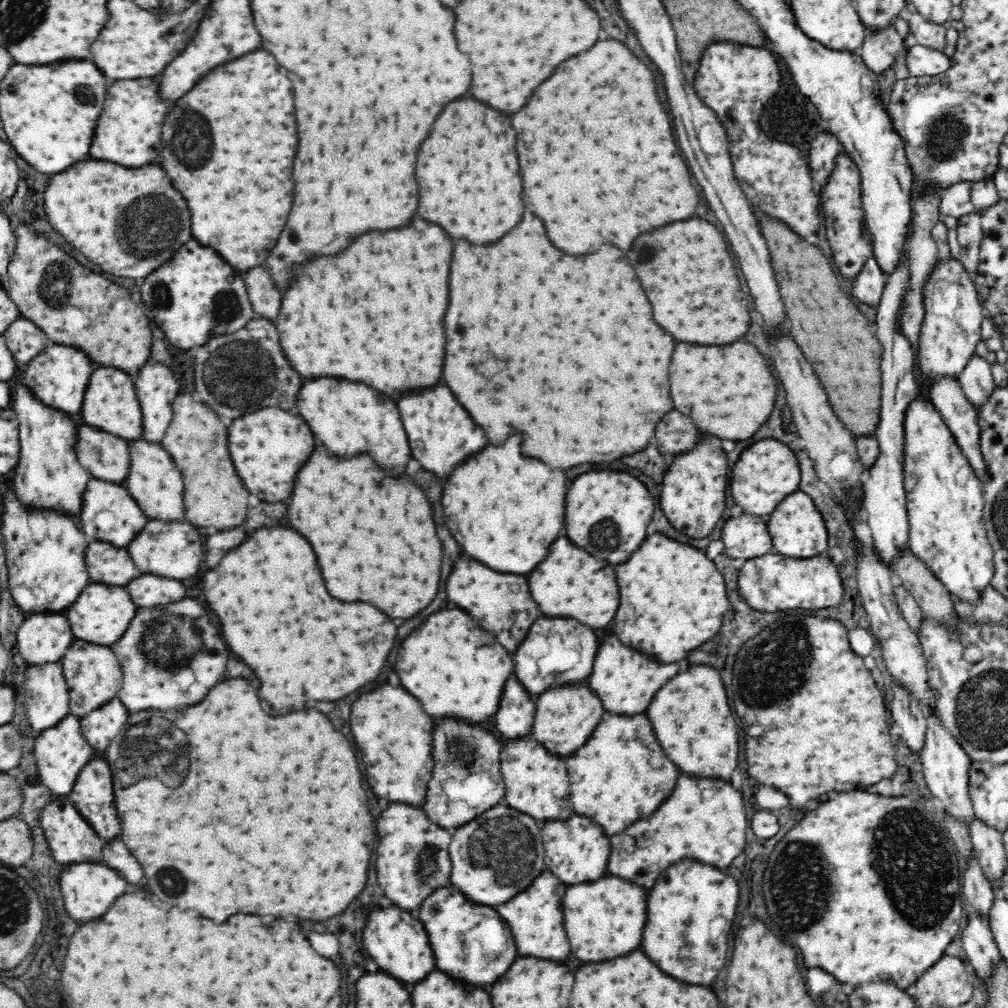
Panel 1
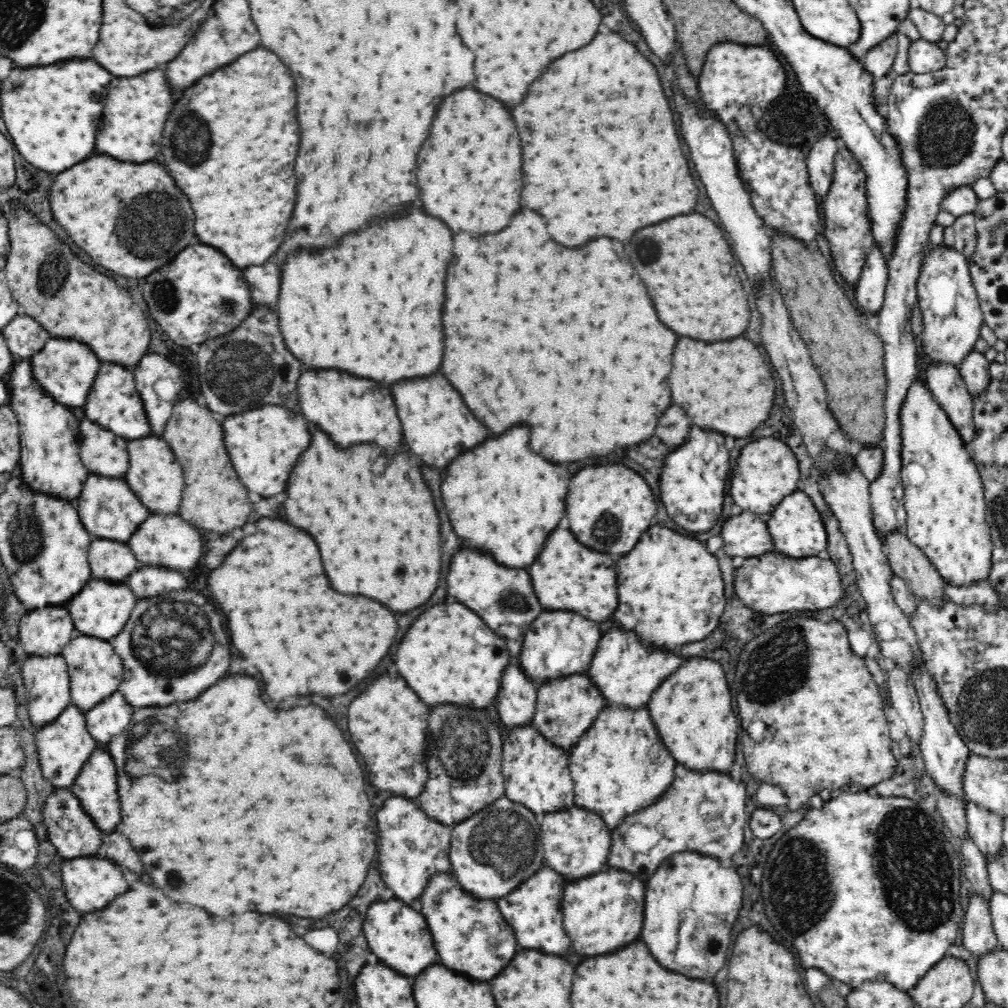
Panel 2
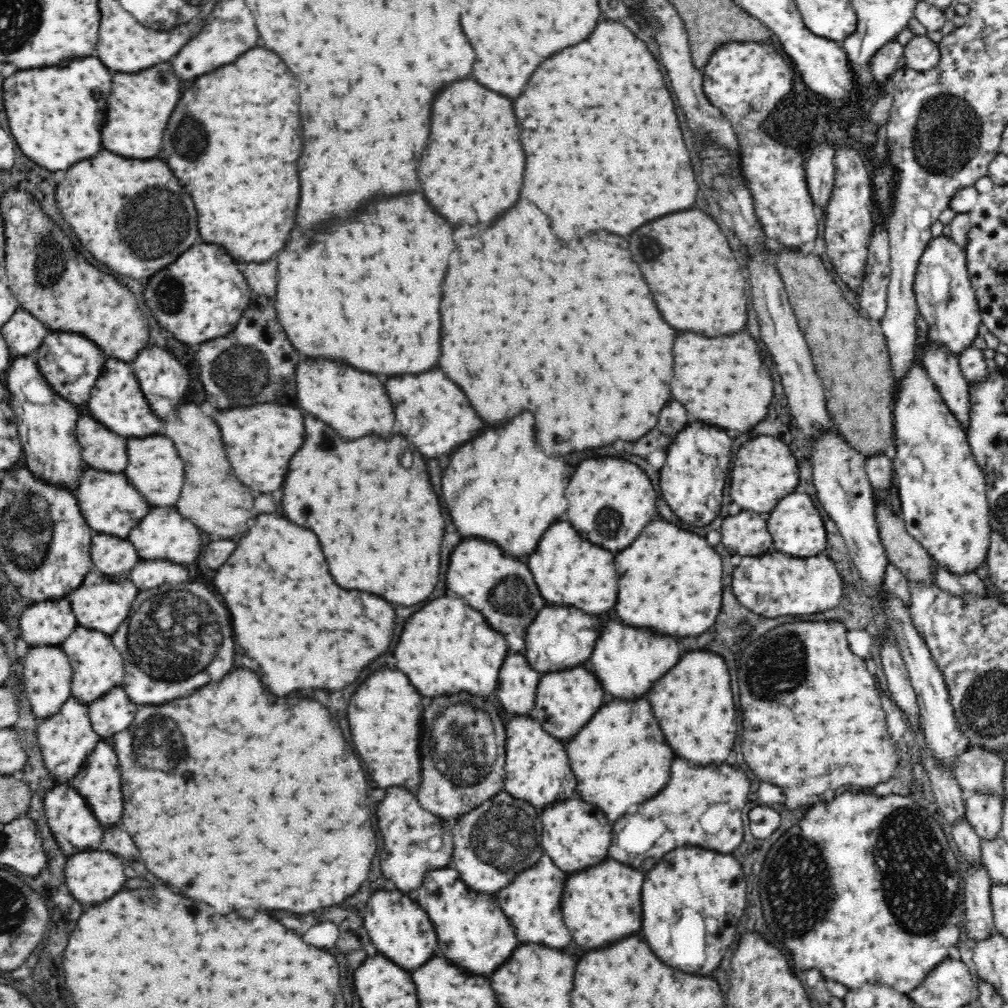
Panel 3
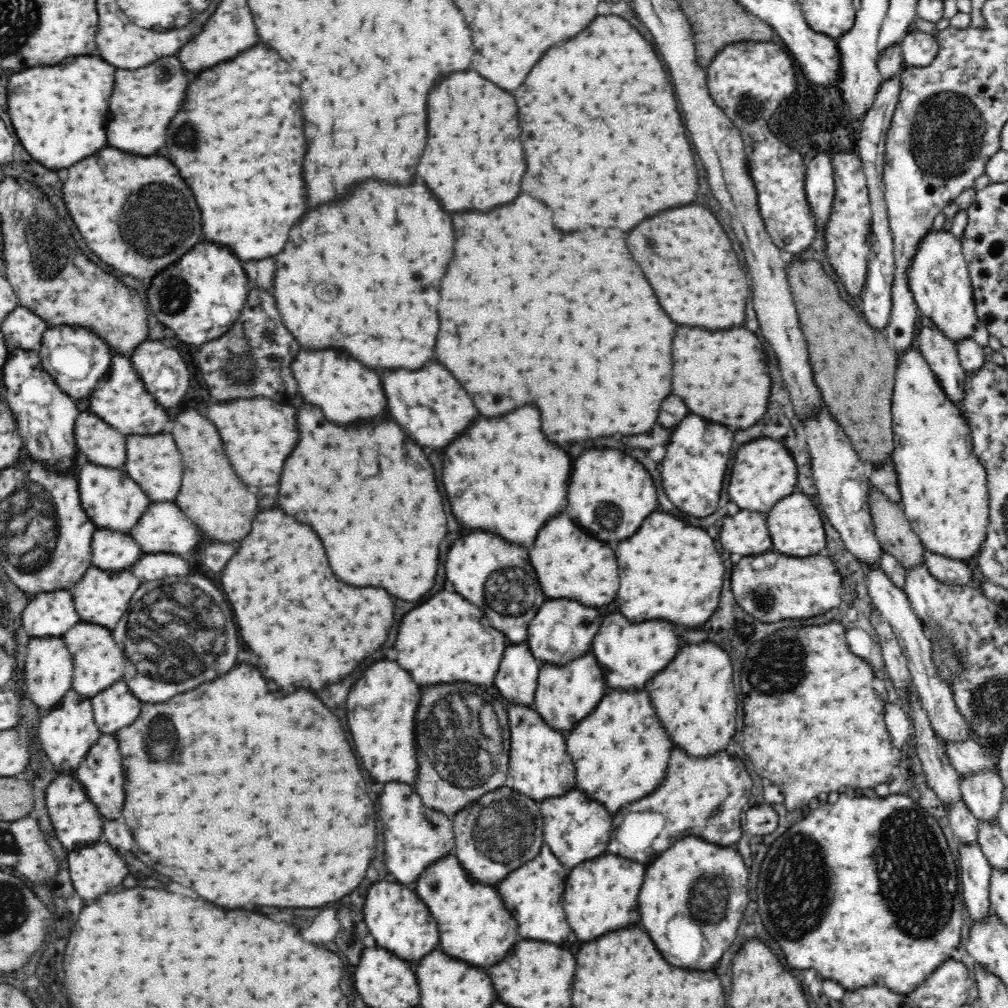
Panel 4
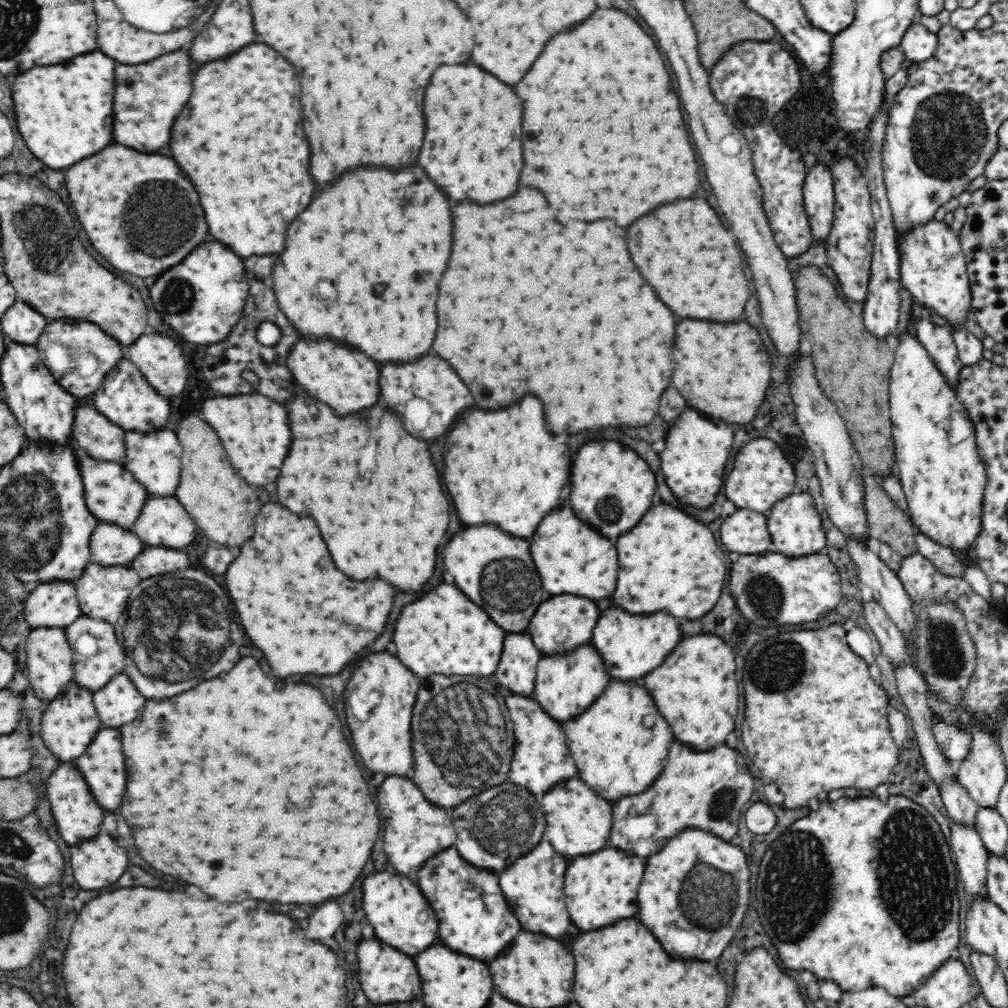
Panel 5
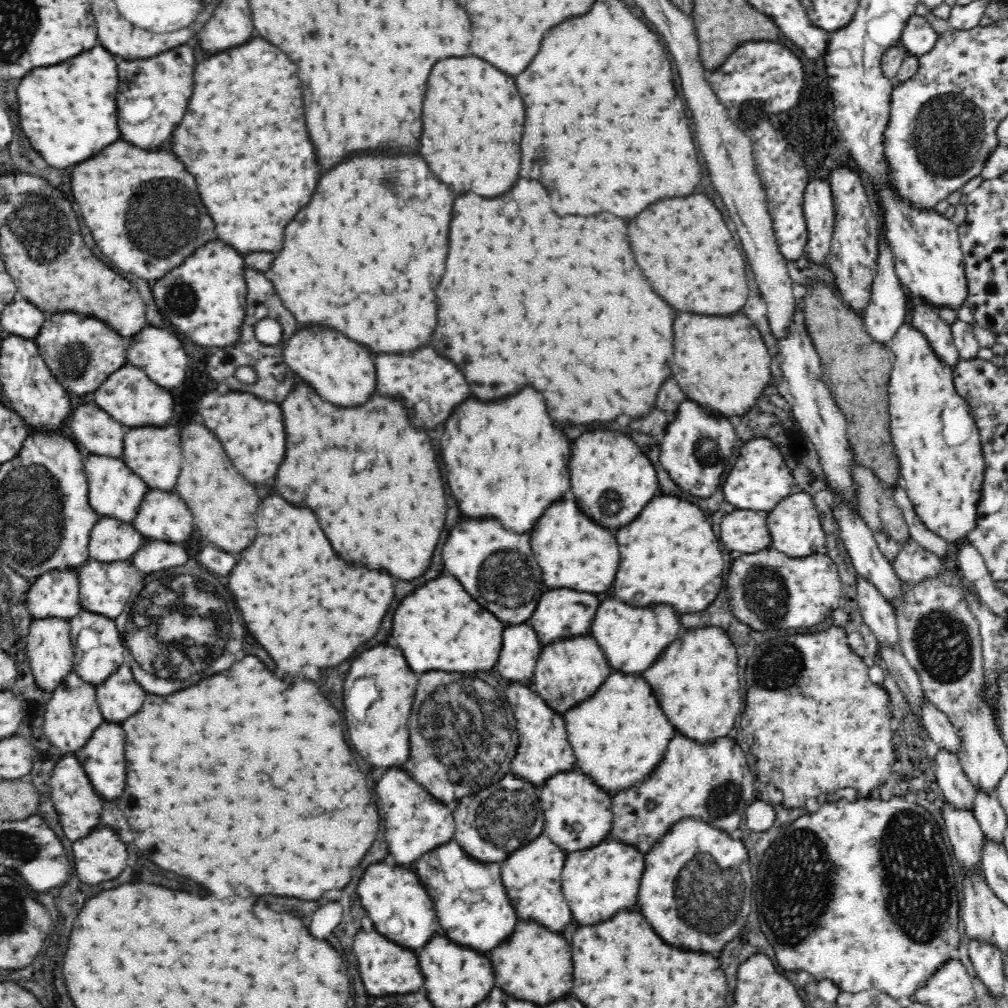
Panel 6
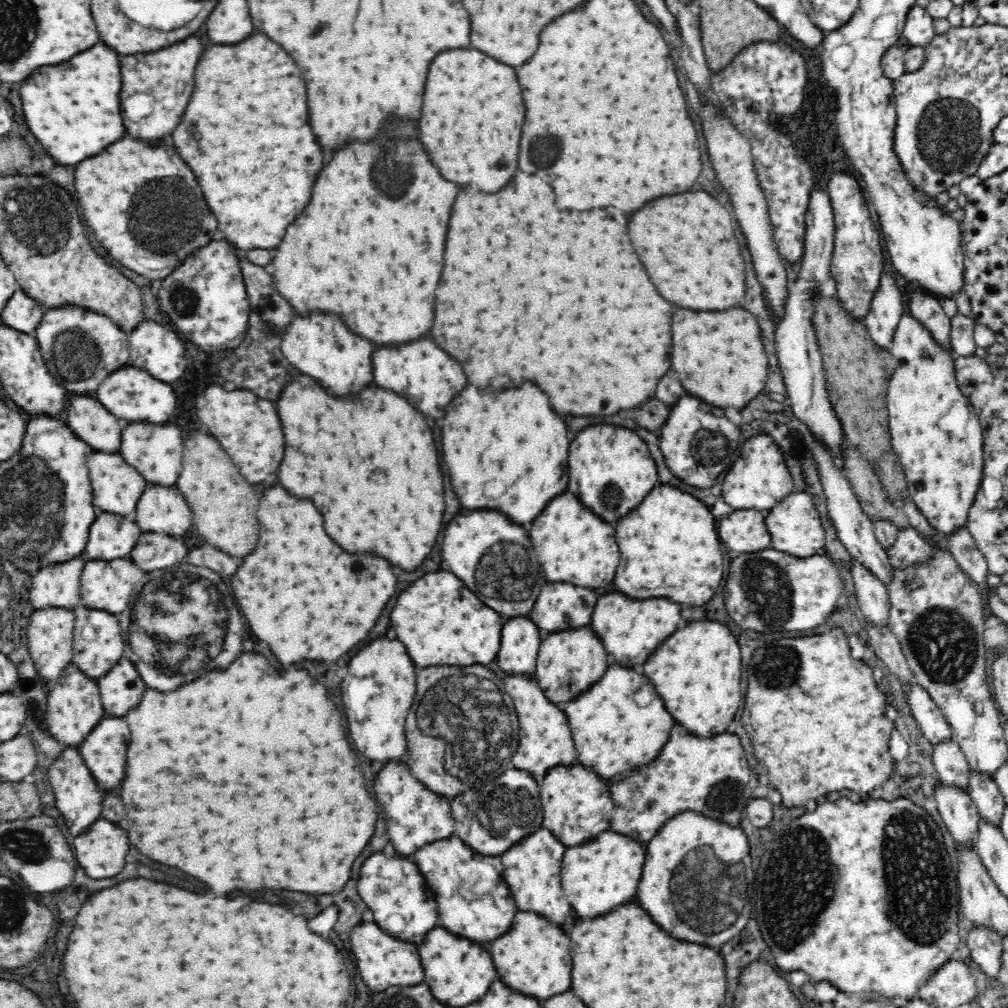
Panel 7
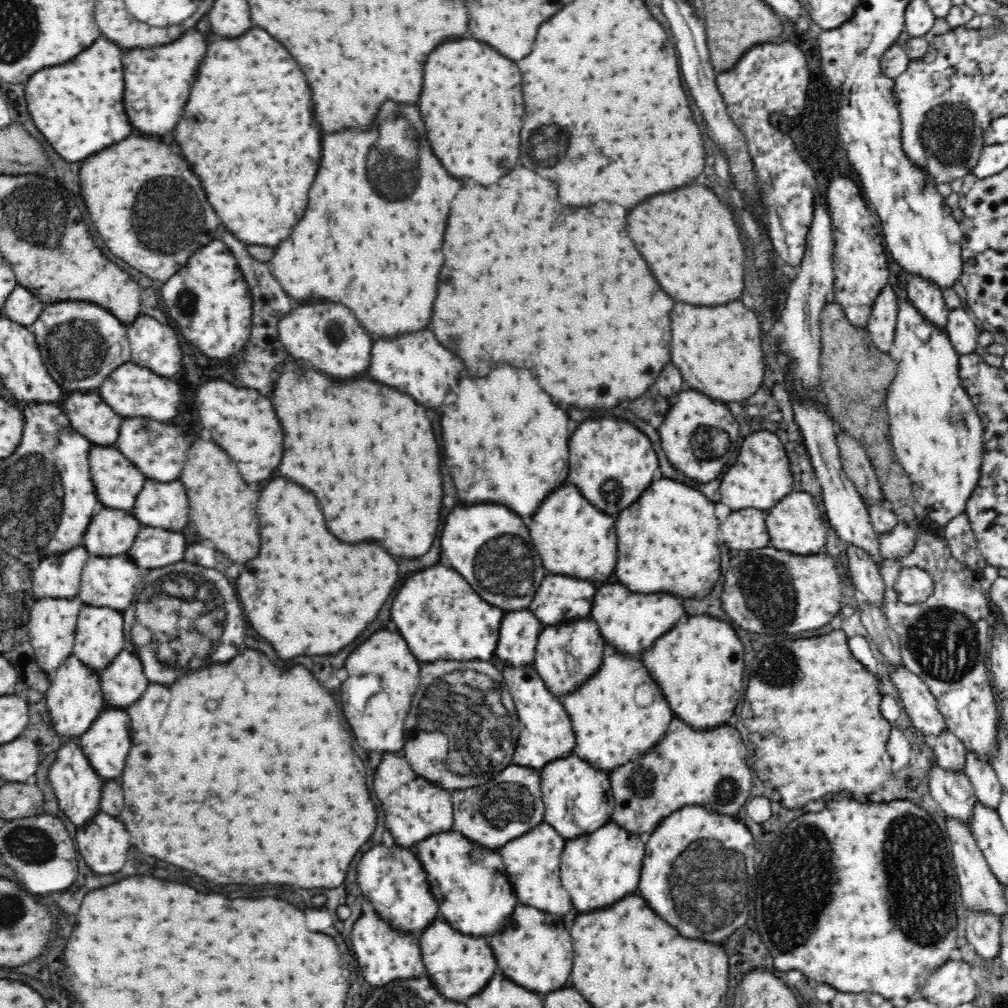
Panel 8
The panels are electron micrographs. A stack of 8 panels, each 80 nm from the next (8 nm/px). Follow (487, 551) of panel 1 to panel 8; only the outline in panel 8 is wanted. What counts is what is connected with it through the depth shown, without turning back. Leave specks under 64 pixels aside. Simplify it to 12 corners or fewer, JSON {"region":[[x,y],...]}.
{"region":[[530,370],[440,412],[464,504],[526,518],[566,482],[568,416]]}

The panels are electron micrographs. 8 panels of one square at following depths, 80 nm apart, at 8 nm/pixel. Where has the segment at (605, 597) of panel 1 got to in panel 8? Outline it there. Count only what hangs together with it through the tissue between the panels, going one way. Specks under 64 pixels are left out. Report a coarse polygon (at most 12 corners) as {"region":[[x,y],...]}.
{"region":[[572,486],[540,504],[530,536],[544,568],[606,582],[614,518]]}

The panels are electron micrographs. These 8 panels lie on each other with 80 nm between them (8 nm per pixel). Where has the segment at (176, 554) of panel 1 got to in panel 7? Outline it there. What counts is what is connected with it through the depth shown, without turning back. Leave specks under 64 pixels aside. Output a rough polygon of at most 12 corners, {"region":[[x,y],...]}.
{"region":[[176,488],[144,490],[132,520],[176,538],[192,514]]}

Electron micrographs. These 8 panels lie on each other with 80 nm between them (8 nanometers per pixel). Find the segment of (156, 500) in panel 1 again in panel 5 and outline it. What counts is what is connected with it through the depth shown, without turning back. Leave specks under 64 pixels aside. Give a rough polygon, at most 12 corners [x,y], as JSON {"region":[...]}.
{"region":[[170,430],[126,434],[126,470],[174,496],[182,446]]}

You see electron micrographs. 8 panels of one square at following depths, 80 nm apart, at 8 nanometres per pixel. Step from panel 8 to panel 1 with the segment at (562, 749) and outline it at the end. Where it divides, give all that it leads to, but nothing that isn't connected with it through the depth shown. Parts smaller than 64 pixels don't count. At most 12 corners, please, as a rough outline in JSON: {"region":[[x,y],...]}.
{"region":[[536,739],[501,752],[502,803],[538,822],[574,816],[566,758]]}

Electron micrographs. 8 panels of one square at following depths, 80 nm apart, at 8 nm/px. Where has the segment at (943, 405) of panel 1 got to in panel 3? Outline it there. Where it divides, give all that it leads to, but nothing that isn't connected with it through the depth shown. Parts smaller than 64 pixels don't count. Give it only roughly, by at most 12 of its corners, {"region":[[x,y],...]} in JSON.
{"region":[[927,344],[923,366],[962,429],[970,391],[959,357]]}

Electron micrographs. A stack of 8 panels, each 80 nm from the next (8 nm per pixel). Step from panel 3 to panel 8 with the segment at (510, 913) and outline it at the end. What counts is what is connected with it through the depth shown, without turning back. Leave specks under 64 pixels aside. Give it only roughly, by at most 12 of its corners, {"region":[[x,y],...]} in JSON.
{"region":[[542,822],[498,850],[518,903],[566,918],[566,841]]}

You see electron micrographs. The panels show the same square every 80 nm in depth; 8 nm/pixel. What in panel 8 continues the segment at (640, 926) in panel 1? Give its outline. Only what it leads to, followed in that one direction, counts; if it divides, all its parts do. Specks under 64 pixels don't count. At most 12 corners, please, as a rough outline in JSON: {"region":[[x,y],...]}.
{"region":[[608,822],[567,840],[561,883],[580,912],[634,892],[645,839]]}

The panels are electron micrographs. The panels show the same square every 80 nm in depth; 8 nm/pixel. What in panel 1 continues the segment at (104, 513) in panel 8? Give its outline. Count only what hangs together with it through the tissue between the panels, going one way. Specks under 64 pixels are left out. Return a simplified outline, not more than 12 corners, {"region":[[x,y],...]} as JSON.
{"region":[[92,541],[89,582],[126,587],[141,575],[125,547]]}

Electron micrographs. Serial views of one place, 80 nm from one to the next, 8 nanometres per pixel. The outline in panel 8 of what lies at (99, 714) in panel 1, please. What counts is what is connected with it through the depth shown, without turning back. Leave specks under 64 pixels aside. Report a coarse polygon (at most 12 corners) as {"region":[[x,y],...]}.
{"region":[[129,647],[99,673],[105,706],[126,710],[148,686]]}

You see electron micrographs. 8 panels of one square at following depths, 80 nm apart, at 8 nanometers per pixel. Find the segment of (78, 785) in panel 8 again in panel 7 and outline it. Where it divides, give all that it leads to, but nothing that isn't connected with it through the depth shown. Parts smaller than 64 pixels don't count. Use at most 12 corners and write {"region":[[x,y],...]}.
{"region":[[79,749],[48,770],[56,808],[75,839],[101,818],[105,794]]}

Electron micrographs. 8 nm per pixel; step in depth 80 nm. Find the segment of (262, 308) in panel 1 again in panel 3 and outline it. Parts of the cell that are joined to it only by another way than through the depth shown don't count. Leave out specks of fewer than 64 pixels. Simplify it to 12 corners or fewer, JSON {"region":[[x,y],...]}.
{"region":[[276,262],[246,264],[252,295],[274,300]]}

